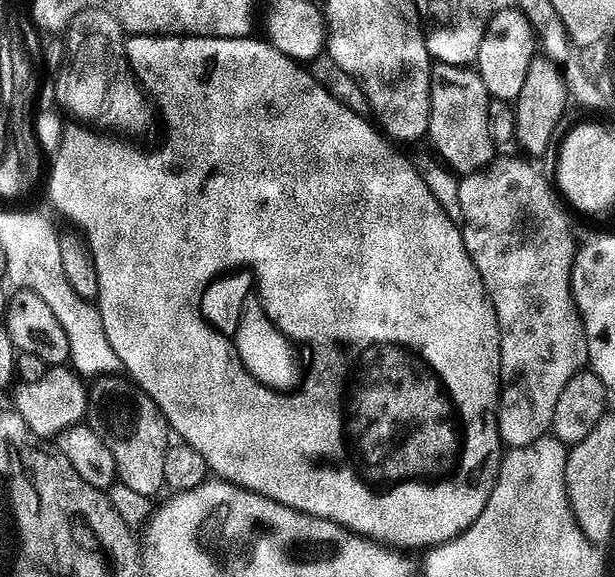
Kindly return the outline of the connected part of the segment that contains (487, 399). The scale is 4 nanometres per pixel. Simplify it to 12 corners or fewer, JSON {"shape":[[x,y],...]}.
{"shape":[[132,34],[68,129],[132,383],[393,550],[482,514],[457,221],[267,39]]}

